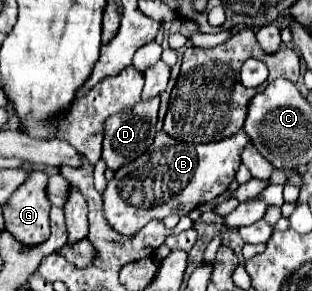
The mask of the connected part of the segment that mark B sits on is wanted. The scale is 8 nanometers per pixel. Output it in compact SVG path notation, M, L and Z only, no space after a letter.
M245 130L219 140L217 144L189 144L157 132L149 150L119 168L115 178L107 184L107 190L103 192L107 222L113 230L131 236L149 220L163 220L169 214L189 214L197 204L213 200L229 188L235 180L237 168L241 166L239 154L247 144L251 144L251 140Z

